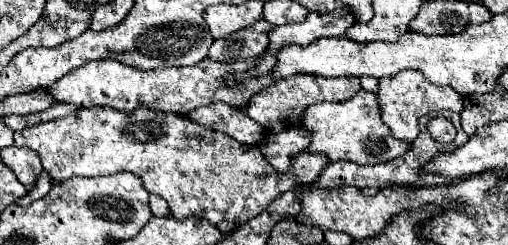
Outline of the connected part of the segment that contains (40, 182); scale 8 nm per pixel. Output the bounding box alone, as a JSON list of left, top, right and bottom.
[29,170,53,200]

